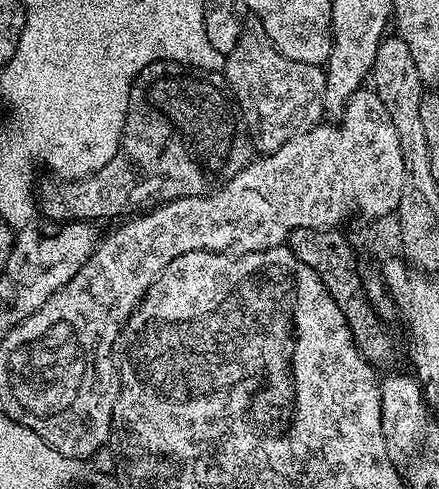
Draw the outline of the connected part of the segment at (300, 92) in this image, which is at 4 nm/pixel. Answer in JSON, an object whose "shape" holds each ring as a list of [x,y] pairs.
{"shape":[[[252,18],[245,23],[244,30],[240,33],[240,40],[234,46],[234,50],[227,53],[222,76],[223,79],[228,79],[230,87],[236,88],[236,100],[240,103],[240,108],[244,111],[249,126],[256,131],[255,147],[261,153],[267,154],[277,152],[301,129],[315,128],[317,124],[321,123],[324,74],[325,69],[319,64],[303,64],[283,56],[270,42],[260,21]]]}

